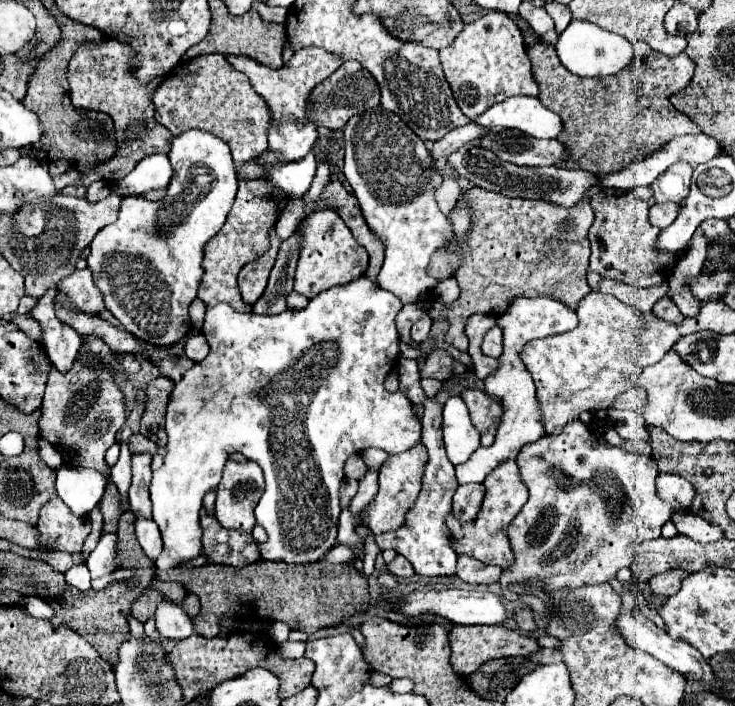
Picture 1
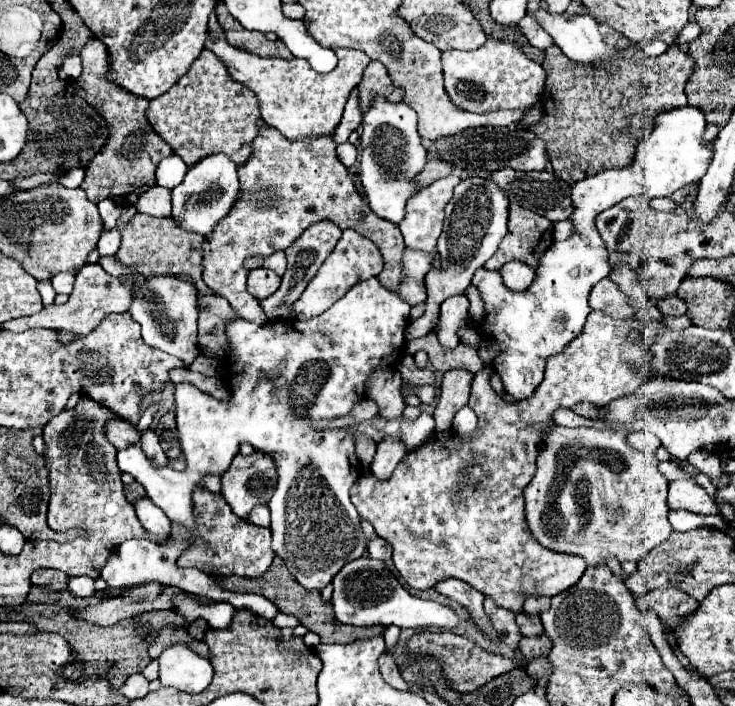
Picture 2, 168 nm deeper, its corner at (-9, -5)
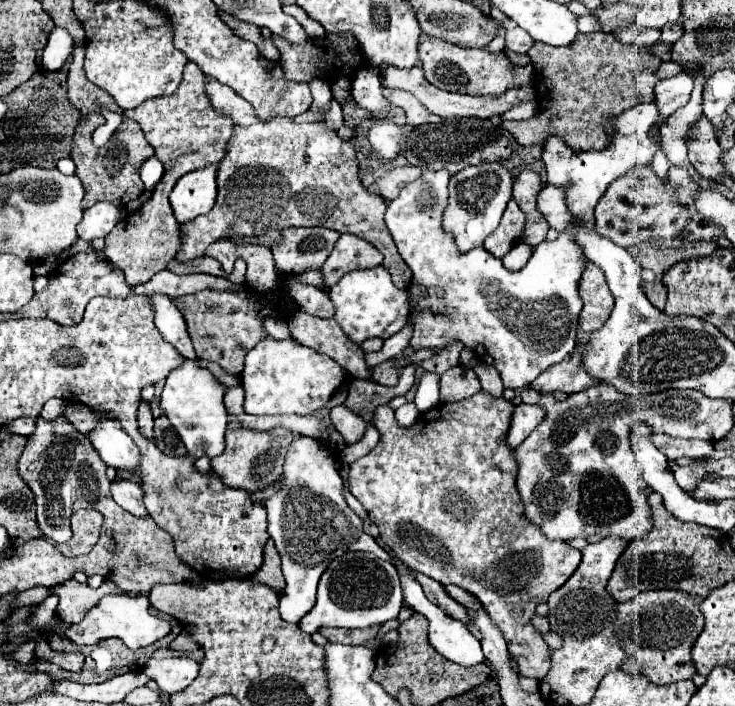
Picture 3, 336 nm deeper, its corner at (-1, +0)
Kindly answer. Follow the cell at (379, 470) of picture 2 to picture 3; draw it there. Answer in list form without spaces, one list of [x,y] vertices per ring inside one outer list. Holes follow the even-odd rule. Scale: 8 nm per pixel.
[[[406,402],[404,406],[400,406],[396,412],[396,422],[398,422],[398,426],[402,426],[402,428],[408,428],[408,426],[412,426],[414,422],[416,422],[416,418],[418,418],[418,410],[416,410],[416,406],[412,404],[412,402]]]

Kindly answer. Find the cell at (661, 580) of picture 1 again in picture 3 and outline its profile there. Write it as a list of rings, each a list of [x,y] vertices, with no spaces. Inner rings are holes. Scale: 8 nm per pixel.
[[[652,590],[640,592],[628,602],[618,604],[618,640],[630,654],[622,666],[628,674],[644,674],[652,682],[672,684],[678,680],[692,678],[696,674],[690,658],[690,646],[698,638],[704,626],[698,604],[704,598],[680,592],[680,590]]]

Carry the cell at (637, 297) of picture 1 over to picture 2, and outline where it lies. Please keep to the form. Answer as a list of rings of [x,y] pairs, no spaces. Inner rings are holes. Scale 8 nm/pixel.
[[[608,277],[594,285],[590,293],[590,307],[604,311],[614,319],[628,319],[634,313],[634,309],[626,303],[624,293],[618,287],[614,287],[614,283]]]

